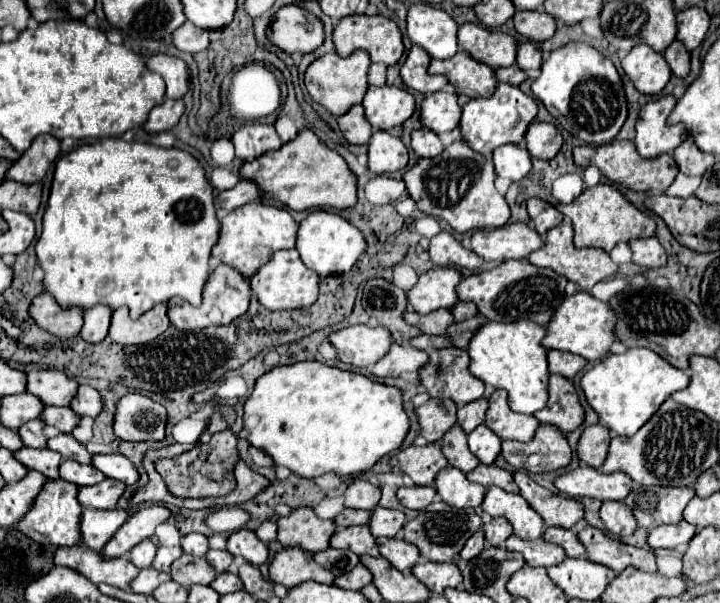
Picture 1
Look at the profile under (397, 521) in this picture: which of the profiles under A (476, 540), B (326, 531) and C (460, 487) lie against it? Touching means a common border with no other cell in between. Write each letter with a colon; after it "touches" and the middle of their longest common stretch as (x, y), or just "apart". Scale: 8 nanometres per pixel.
A: apart
B: apart
C: apart

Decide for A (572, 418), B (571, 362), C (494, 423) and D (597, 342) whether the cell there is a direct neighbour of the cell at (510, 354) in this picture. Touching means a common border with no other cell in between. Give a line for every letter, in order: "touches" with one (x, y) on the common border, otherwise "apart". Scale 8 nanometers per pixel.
A: touches (547, 396)
B: touches (547, 362)
C: touches (509, 405)
D: touches (543, 339)

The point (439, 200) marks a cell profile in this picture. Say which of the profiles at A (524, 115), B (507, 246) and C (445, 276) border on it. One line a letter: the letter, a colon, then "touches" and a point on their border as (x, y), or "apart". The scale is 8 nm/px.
A: touches (473, 148)
B: touches (490, 227)
C: apart

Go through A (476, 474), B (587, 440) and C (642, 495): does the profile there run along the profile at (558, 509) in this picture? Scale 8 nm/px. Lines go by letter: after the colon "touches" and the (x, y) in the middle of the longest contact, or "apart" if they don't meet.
A: touches (515, 483)
B: apart
C: apart

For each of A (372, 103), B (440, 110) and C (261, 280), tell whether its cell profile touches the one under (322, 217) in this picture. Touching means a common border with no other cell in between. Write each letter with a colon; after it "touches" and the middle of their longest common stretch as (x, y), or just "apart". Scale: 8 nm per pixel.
A: apart
B: apart
C: touches (305, 264)

